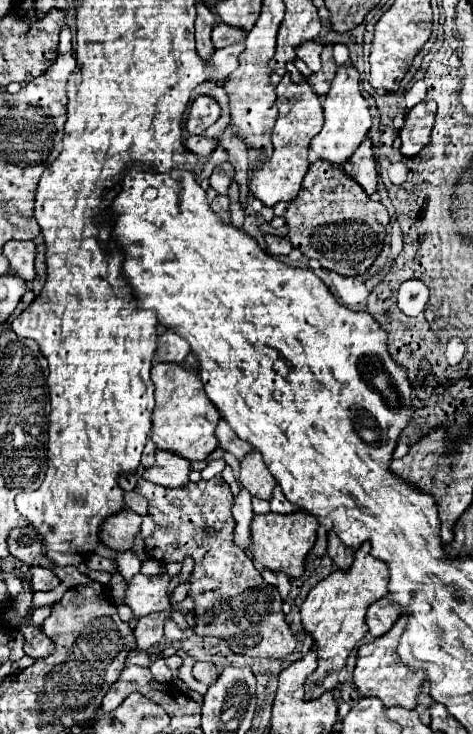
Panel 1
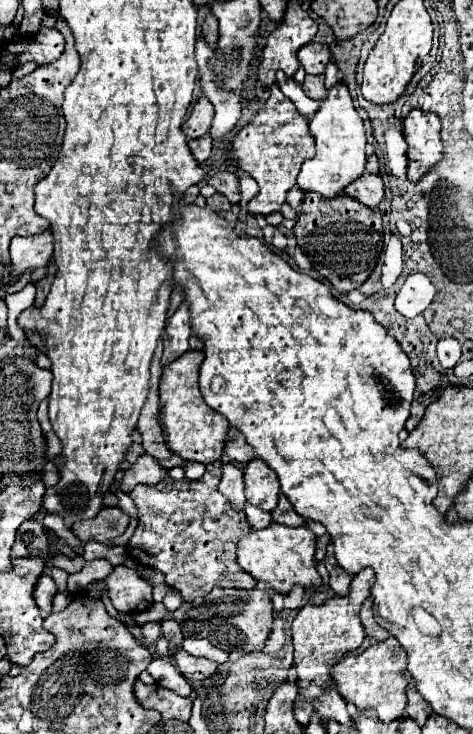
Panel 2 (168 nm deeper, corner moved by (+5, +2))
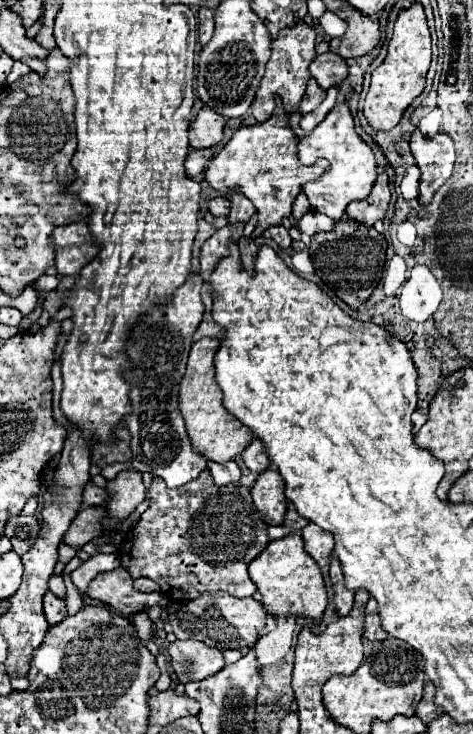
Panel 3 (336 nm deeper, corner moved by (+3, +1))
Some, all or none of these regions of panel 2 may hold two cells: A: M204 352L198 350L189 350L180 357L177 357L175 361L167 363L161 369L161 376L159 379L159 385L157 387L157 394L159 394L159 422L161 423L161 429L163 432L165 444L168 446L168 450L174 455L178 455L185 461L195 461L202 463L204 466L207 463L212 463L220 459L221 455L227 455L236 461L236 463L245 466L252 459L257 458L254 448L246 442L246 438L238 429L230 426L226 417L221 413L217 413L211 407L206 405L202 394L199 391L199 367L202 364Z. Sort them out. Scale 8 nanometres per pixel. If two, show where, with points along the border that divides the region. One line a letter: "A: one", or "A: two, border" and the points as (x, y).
A: two, border (231, 426), (226, 431), (224, 437), (223, 453)

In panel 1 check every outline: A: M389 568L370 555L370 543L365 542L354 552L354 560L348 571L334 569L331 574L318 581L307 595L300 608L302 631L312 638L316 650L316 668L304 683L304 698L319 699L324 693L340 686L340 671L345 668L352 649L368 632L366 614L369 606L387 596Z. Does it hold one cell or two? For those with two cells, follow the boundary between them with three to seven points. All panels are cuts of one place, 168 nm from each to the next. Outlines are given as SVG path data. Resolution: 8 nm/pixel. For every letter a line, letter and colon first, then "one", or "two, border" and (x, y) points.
A: one

